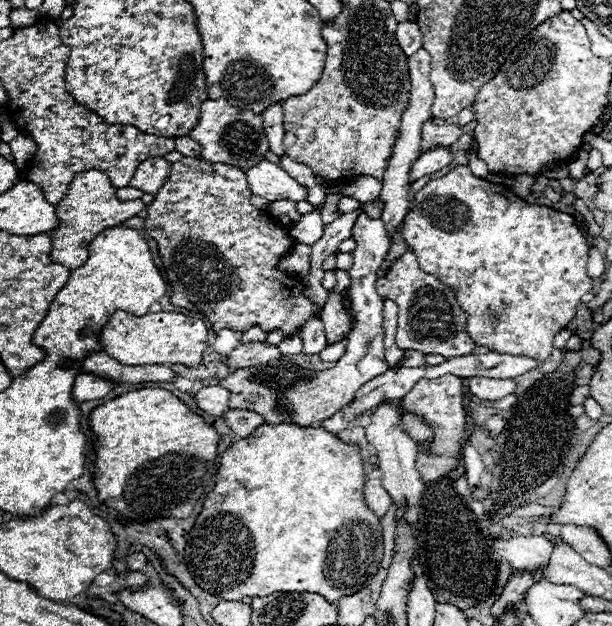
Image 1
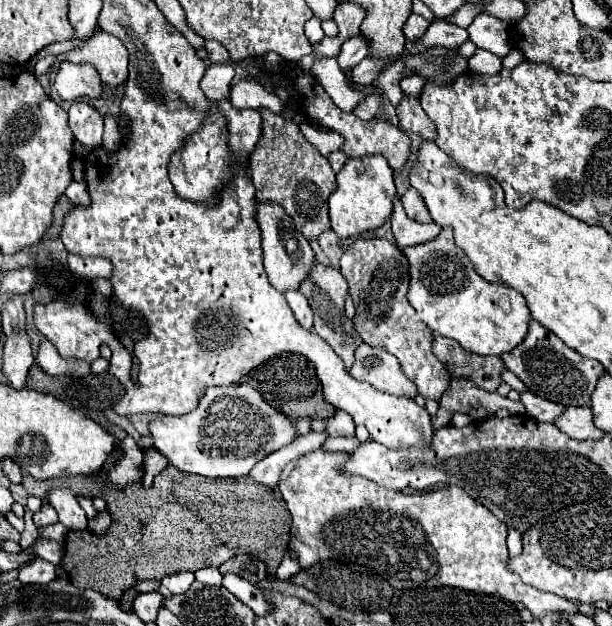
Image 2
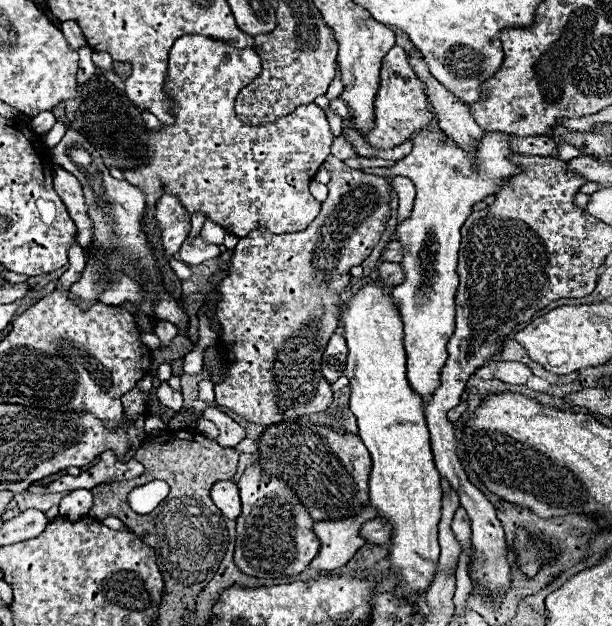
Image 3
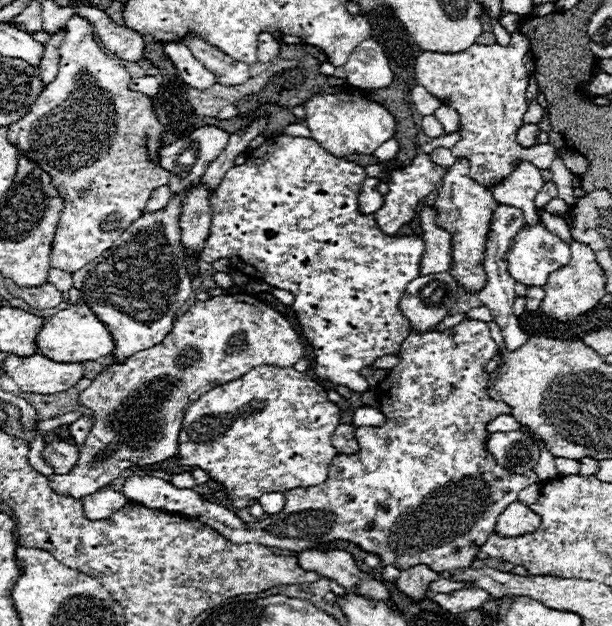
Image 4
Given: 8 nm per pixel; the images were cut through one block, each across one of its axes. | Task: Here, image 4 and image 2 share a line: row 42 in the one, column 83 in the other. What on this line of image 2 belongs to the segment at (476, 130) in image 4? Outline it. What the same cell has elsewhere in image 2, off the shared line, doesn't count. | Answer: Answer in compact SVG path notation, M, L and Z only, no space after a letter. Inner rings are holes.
M52 488L46 496L46 504L58 512L60 522L68 530L84 530L88 526L88 518L78 504L78 496L70 488Z

